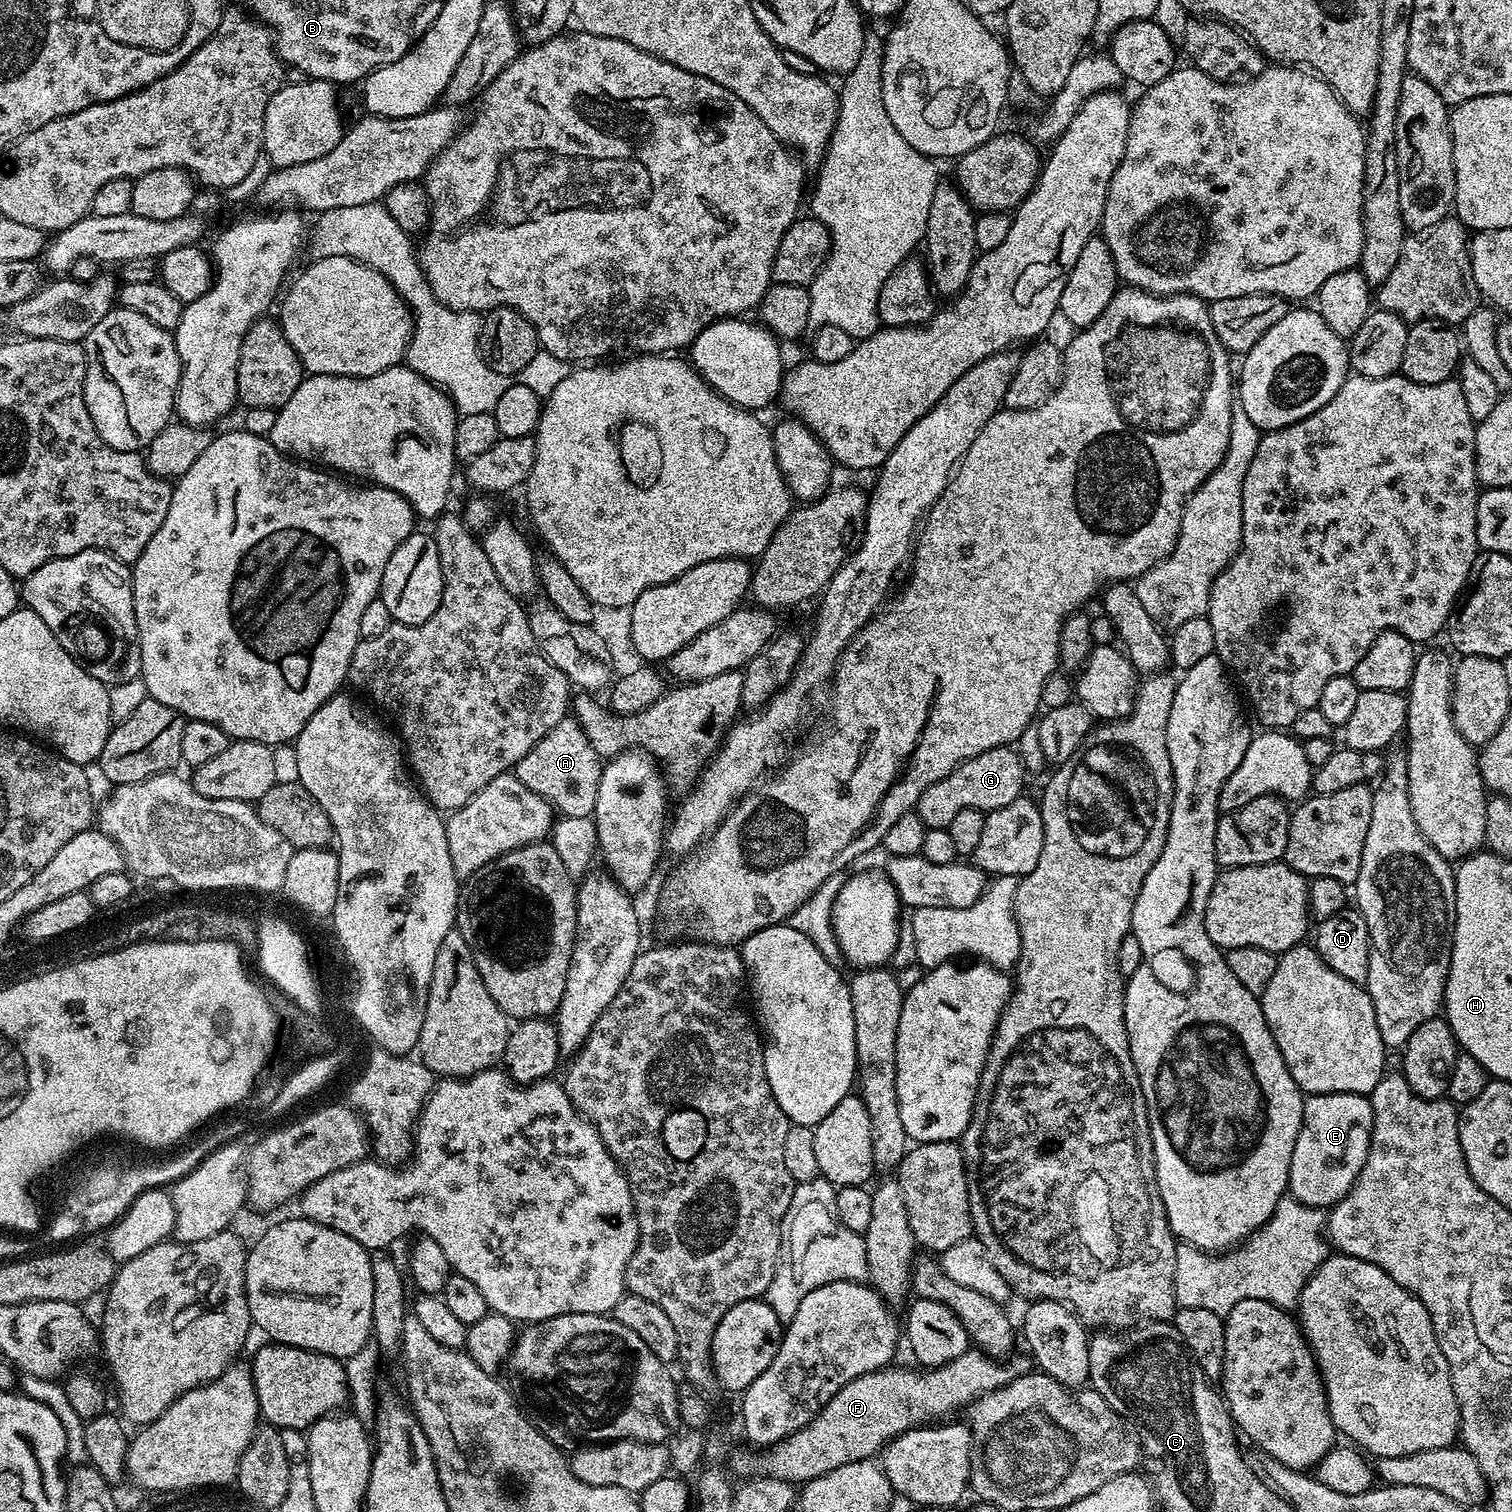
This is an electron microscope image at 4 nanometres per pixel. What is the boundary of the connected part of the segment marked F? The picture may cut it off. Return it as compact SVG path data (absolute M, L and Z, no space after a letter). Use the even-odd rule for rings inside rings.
M969 1350L940 1368L917 1370L915 1367L889 1366L862 1374L842 1386L842 1390L838 1390L838 1394L834 1394L834 1398L830 1398L830 1402L826 1402L823 1410L809 1424L802 1426L802 1430L761 1451L764 1452L761 1456L733 1451L731 1475L739 1478L769 1476L793 1486L803 1486L830 1470L838 1470L838 1466L873 1459L903 1432L931 1425L947 1417L944 1416L947 1412L967 1409L982 1394L1006 1386L1015 1376L1025 1376L1030 1371L1029 1357L1016 1355L1009 1355L1005 1362L979 1350Z

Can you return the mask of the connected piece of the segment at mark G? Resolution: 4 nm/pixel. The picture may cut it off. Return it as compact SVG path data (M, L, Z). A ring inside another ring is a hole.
M1015 747L992 748L989 752L978 754L969 760L963 760L946 778L926 786L918 798L914 811L920 815L924 827L947 828L961 810L973 808L985 814L1010 806L1025 791L1024 776L1026 769L1021 755Z

